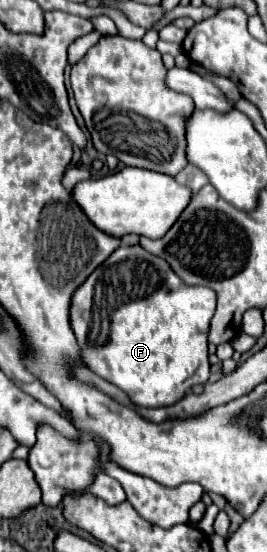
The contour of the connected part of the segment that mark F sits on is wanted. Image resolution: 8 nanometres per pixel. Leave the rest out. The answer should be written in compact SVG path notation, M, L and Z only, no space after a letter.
M140 244L120 246L96 268L88 280L74 292L70 306L72 330L84 354L84 362L100 378L120 384L120 390L142 408L170 406L192 386L206 384L208 364L208 328L216 310L216 292L206 286L188 286L168 268L166 260L144 252Z

